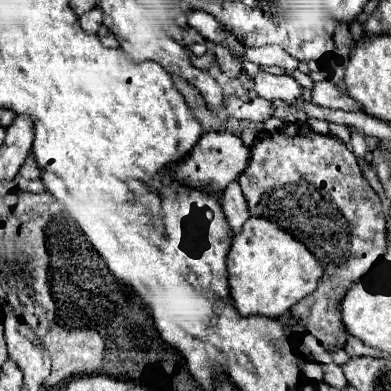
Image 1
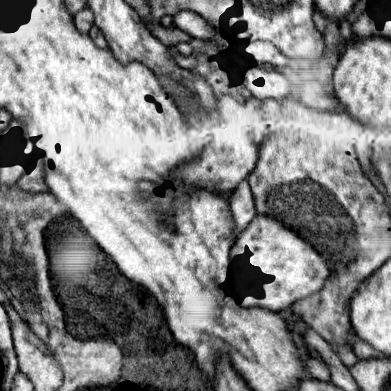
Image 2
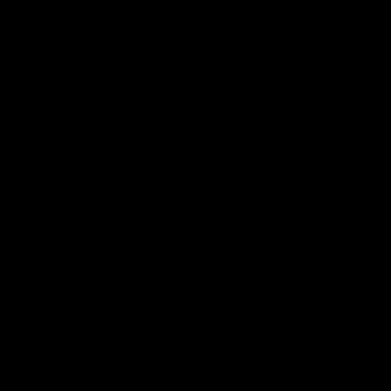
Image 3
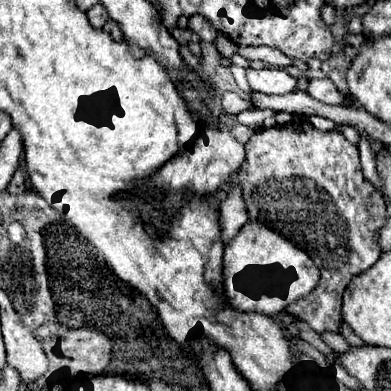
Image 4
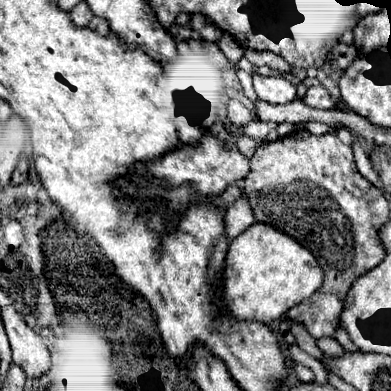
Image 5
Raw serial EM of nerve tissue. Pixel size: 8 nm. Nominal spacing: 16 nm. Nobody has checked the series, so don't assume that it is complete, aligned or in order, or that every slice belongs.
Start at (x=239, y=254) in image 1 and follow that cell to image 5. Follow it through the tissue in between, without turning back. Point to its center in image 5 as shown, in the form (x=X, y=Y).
(x=266, y=271)

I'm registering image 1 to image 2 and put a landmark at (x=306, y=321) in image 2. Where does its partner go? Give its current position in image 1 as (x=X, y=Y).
(x=301, y=324)

